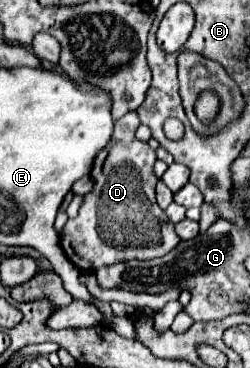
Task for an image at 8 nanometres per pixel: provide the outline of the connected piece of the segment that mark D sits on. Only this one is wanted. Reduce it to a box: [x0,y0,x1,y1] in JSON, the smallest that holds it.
[61,111,181,271]

